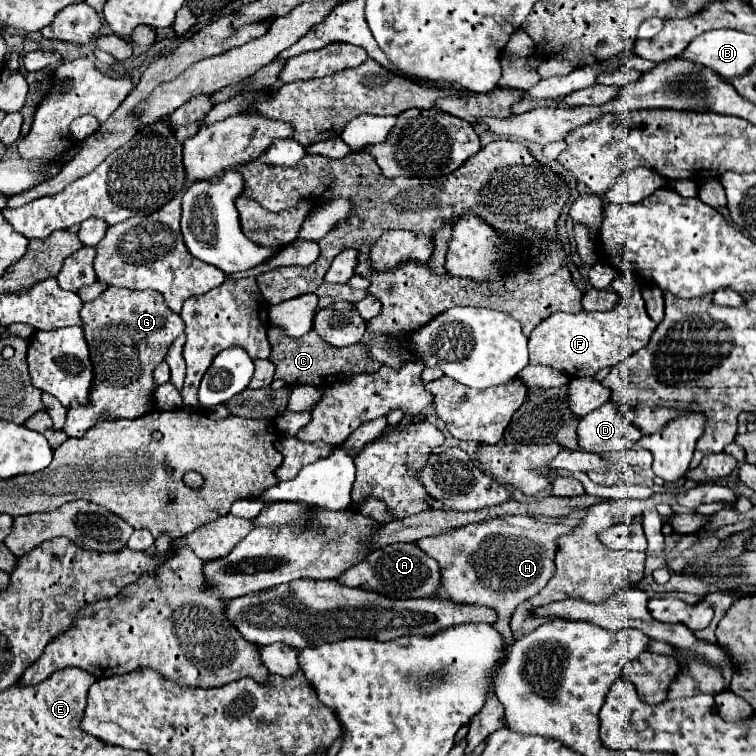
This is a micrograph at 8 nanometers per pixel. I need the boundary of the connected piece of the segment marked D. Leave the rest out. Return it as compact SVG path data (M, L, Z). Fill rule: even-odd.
M607 401L599 409L581 417L577 435L581 449L603 455L631 449L643 433L619 413L619 405L615 401Z

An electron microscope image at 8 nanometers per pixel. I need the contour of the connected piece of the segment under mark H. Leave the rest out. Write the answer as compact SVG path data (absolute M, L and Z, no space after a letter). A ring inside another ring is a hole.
M503 515L449 529L435 537L423 537L415 545L439 563L441 585L435 597L441 601L485 605L493 609L497 615L493 627L503 637L503 651L509 651L515 641L509 619L519 603L537 595L553 577L555 539L569 531L569 525L541 523L531 515Z

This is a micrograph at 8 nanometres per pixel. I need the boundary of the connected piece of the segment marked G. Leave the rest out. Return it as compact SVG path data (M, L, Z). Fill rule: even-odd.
M107 287L95 301L83 303L81 319L95 369L95 389L91 405L71 405L63 425L69 437L83 437L103 411L111 419L137 419L145 415L151 409L149 395L155 387L153 369L165 359L169 345L185 331L183 319L167 309L159 291Z

